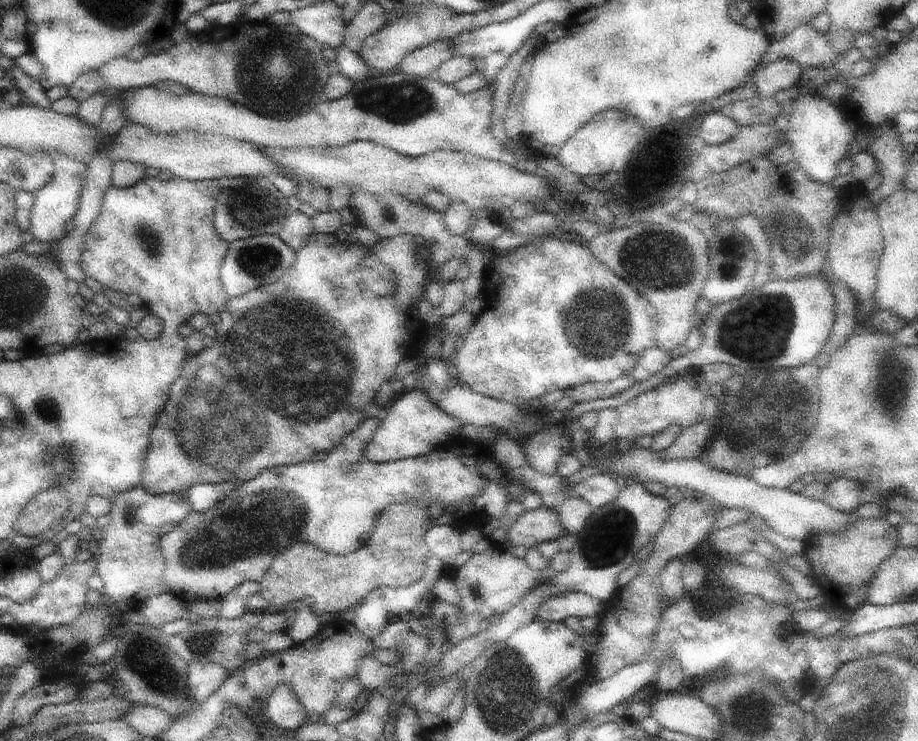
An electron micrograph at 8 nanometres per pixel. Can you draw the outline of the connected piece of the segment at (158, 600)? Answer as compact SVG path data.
M159 594L151 596L141 604L141 612L147 618L151 626L163 626L165 622L179 620L179 618L189 618L189 610L183 598L177 598L175 594Z

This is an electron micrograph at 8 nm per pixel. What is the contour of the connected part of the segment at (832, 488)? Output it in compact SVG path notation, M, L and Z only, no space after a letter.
M835 478L827 482L827 494L823 502L841 512L855 512L859 508L859 488L861 484L851 478Z

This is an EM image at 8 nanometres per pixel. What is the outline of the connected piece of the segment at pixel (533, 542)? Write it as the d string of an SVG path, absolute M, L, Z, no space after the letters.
M537 508L537 510L525 510L519 518L517 518L517 522L509 528L509 532L507 532L507 546L503 546L505 550L509 548L509 546L525 546L525 548L529 548L529 546L539 546L541 542L551 542L551 540L557 540L559 536L563 536L565 534L565 528L561 526L561 522L559 522L559 516L557 516L557 512L553 512L553 510L549 510L549 508Z

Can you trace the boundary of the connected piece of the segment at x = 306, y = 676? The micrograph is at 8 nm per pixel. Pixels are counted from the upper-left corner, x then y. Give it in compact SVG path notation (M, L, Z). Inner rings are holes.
M335 618L329 624L321 626L317 636L305 644L293 644L289 650L279 654L263 654L255 662L249 662L247 666L241 666L237 672L233 672L223 688L217 692L219 700L225 706L237 706L243 714L251 712L249 708L253 702L267 702L269 696L277 686L289 686L295 694L295 698L303 704L307 712L307 722L311 724L323 724L323 716L333 706L339 690L343 684L357 676L359 666L365 658L375 656L387 666L399 664L399 652L395 650L377 650L365 634L349 628L343 620Z

